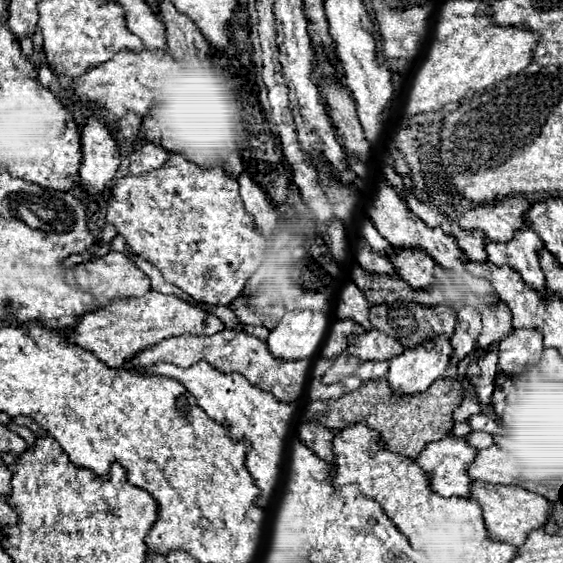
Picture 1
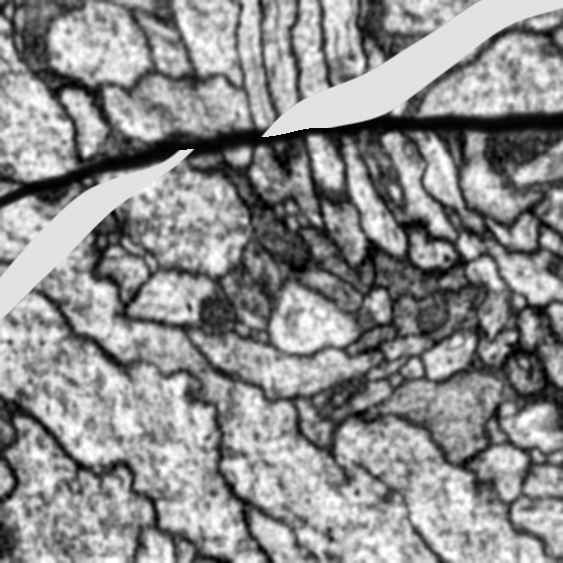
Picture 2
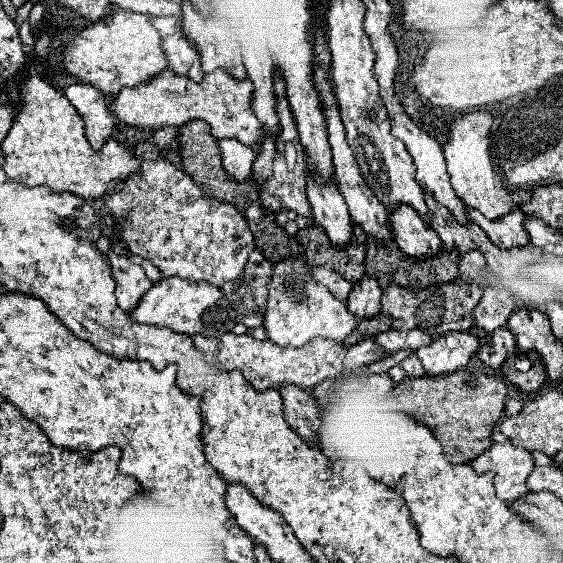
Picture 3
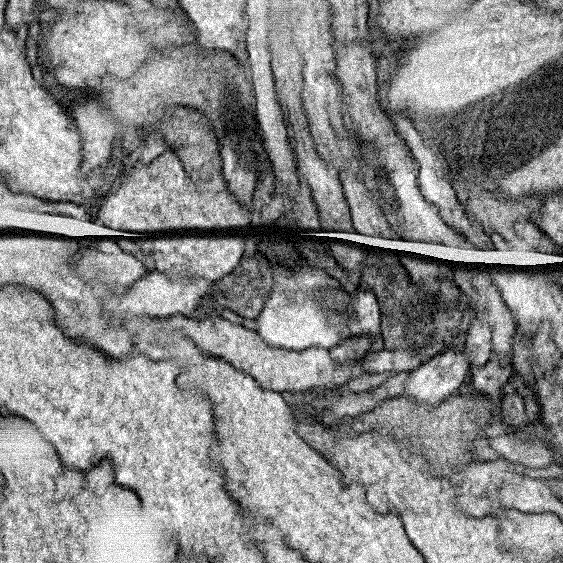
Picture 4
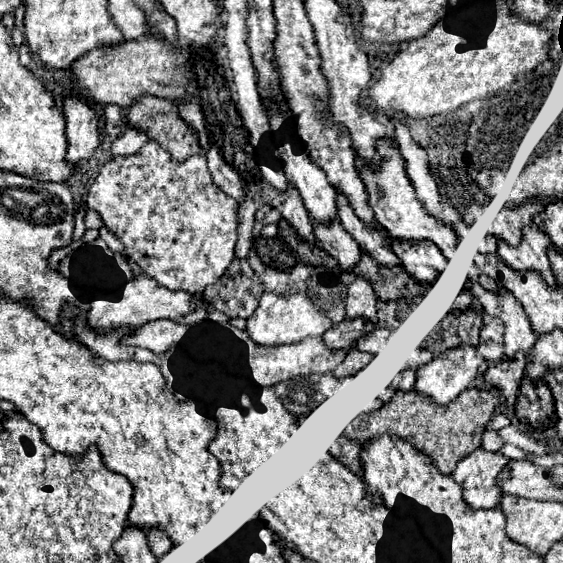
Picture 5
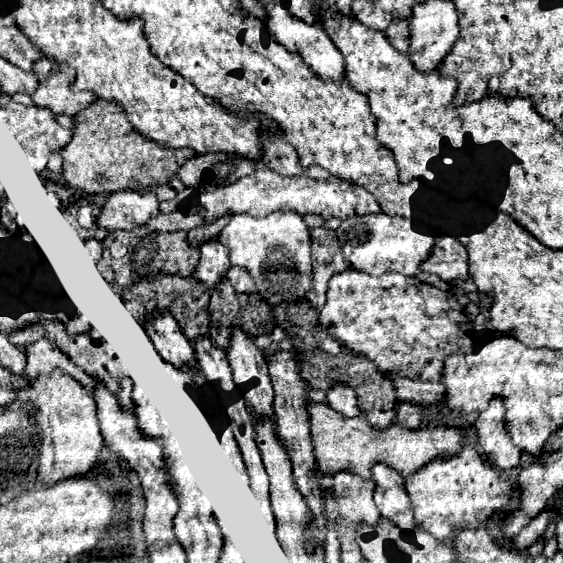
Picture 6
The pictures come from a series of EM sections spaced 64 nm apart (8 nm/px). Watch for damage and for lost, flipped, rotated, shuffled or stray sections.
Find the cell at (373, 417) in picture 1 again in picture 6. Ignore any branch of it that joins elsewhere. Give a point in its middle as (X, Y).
(105, 155)

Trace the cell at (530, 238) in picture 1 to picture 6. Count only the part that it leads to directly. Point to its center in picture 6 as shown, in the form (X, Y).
(42, 357)

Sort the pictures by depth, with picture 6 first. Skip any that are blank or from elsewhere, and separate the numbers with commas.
6, 3, 2, 4, 5, 1

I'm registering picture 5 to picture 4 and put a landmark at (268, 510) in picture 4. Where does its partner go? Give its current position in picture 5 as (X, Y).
(284, 517)

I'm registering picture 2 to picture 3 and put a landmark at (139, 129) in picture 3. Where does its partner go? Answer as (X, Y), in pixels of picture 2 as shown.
(136, 141)

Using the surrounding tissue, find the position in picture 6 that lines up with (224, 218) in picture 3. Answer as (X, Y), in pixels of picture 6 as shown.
(354, 335)

